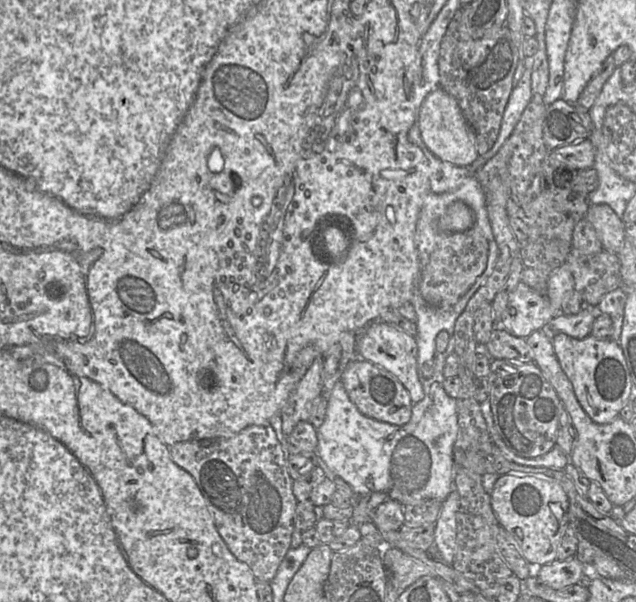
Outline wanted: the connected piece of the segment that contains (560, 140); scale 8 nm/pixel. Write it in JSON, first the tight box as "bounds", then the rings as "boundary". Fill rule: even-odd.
{"bounds":[544,98,593,151],"boundary":[[[563,98],[548,105],[544,118],[544,141],[549,151],[589,139],[593,122],[589,113]]]}

